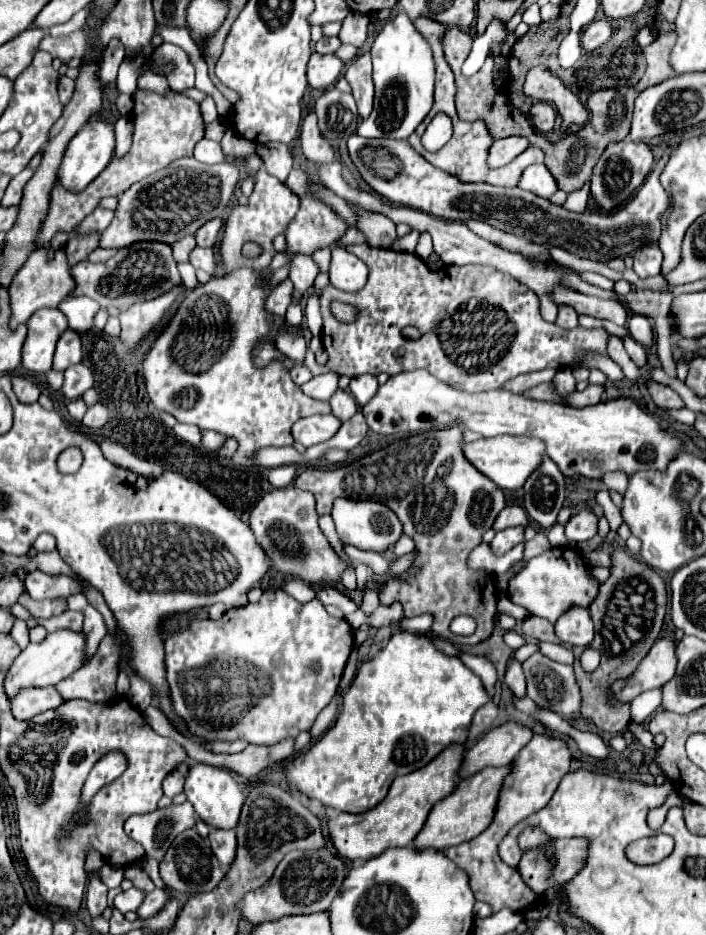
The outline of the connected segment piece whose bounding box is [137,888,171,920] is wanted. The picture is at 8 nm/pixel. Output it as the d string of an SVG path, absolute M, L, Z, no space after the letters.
M155 888L153 892L149 892L143 900L143 904L139 906L137 914L139 918L149 918L149 916L155 916L157 912L161 912L161 908L165 908L165 904L169 902L171 898L171 892L169 890L161 890L161 888Z

